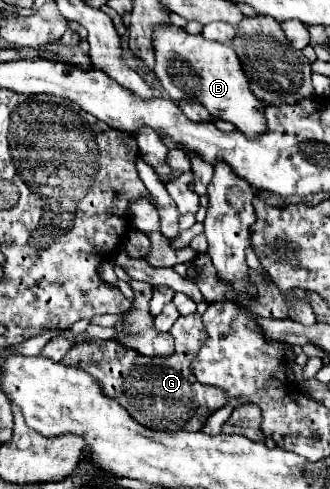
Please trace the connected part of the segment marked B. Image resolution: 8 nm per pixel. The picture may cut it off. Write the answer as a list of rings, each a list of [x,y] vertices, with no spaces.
[[[171,23],[157,25],[153,33],[155,75],[173,101],[195,99],[213,119],[223,119],[235,125],[247,139],[259,139],[267,131],[265,105],[251,93],[247,75],[239,65],[239,57],[231,47],[217,41],[207,41],[203,35],[187,35]]]

